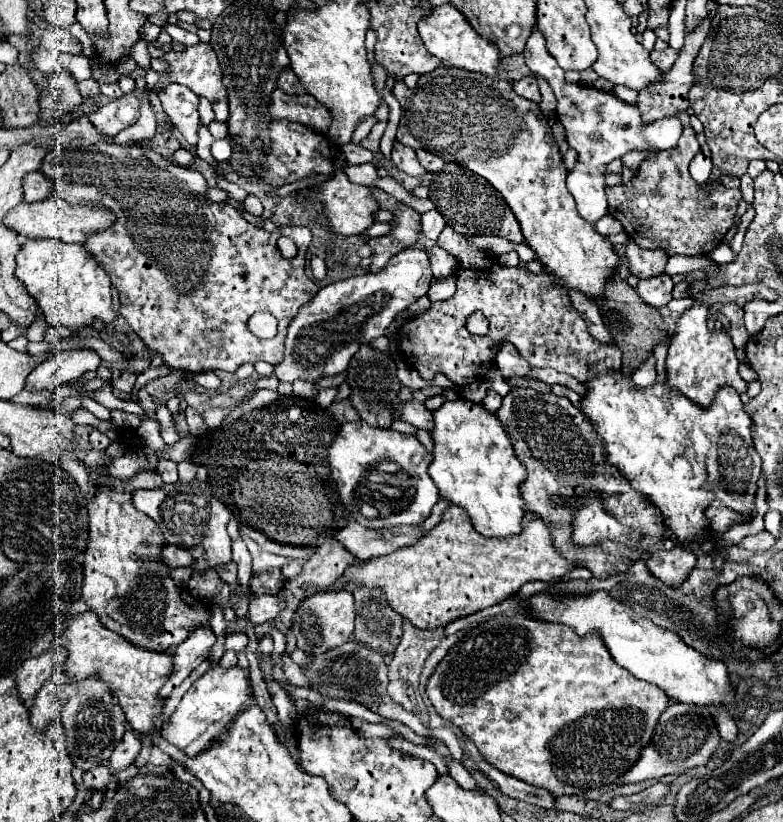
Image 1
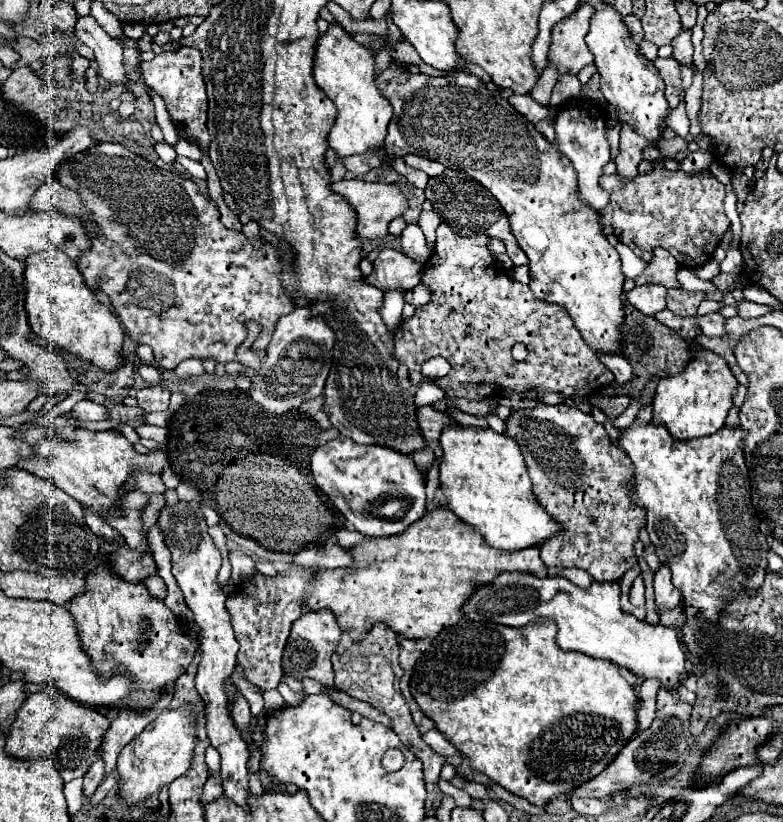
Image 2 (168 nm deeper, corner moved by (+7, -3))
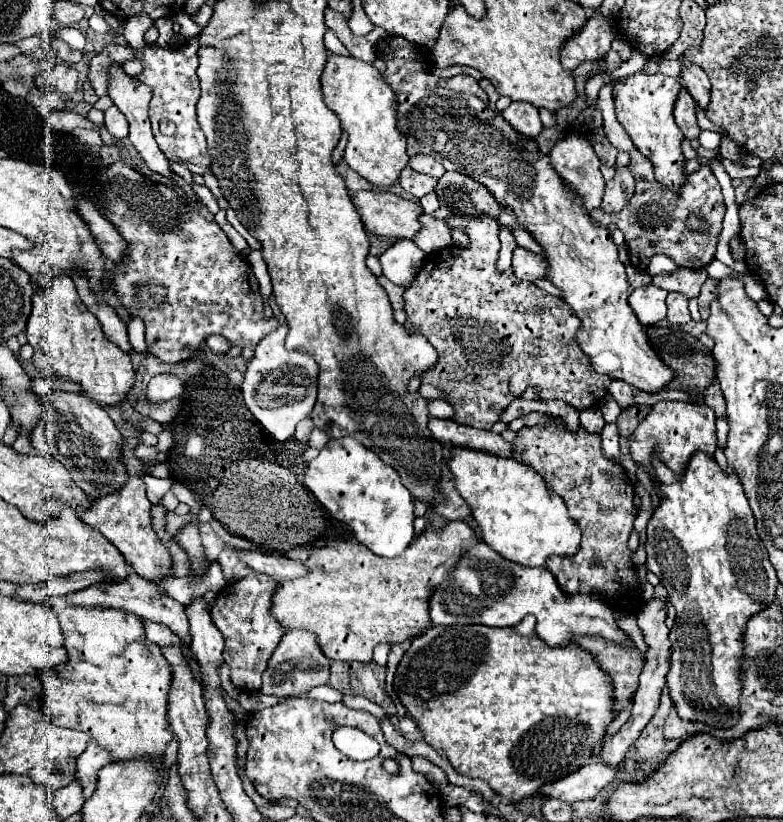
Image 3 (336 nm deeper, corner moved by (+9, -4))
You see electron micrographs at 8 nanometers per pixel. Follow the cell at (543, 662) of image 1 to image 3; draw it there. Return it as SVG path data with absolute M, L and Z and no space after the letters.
M529 615L525 617L521 623L513 625L513 627L483 627L483 625L453 625L453 627L429 627L425 629L425 633L413 637L411 647L407 649L407 653L403 655L403 659L399 661L397 673L395 673L395 691L397 697L401 699L401 703L405 705L405 709L409 711L409 715L415 719L417 727L423 733L423 739L441 755L445 757L453 769L459 775L467 775L467 777L479 777L483 781L489 783L489 787L503 795L505 799L511 801L521 801L527 799L531 795L537 793L537 789L549 781L561 779L569 773L573 773L575 769L579 769L581 765L591 763L591 749L595 747L597 741L601 741L607 725L613 721L613 693L611 693L611 685L609 685L609 677L605 677L601 673L601 669L597 667L597 663L593 661L593 657L589 657L589 653L585 653L579 645L565 645L565 647L549 647L545 645L545 641L541 641L535 633L535 617Z

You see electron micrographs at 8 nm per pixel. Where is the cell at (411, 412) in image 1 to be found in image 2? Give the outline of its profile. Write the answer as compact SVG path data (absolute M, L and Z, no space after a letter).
M421 406L421 408L417 408L417 424L419 424L419 430L421 430L423 438L427 440L427 444L433 446L439 442L439 436L441 436L441 430L445 428L445 424L453 424L453 422L449 420L449 416L445 412L437 412L431 406Z

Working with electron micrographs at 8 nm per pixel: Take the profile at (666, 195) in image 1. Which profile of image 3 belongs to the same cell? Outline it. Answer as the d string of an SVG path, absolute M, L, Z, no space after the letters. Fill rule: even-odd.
M615 79L607 81L599 89L597 109L601 109L601 113L603 113L603 129L605 129L609 143L615 149L627 151L631 155L629 171L633 173L637 185L635 185L635 195L631 197L631 201L625 205L625 209L621 213L607 215L601 209L597 209L597 211L591 213L591 219L595 223L599 223L599 221L601 223L615 223L623 231L625 243L627 243L627 249L629 249L629 257L631 257L631 265L641 269L641 271L645 271L649 267L649 259L657 253L671 257L679 267L701 269L715 259L717 237L721 233L723 215L725 215L721 185L719 185L719 181L715 179L715 175L709 167L701 167L697 173L687 175L687 183L681 187L679 195L673 193L667 187L661 187L653 177L653 165L649 165L649 161L633 147L629 135L625 133L625 129L619 125L619 121L615 117L615 103L613 103L613 97L611 97L613 83L615 83ZM691 213L703 215L707 219L711 231L709 233L689 233L689 229L685 229L685 219Z

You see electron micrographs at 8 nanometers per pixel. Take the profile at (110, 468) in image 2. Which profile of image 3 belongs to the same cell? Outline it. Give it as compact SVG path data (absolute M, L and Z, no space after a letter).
M137 457L125 459L125 467L129 473L127 485L115 495L101 497L101 501L93 501L89 509L77 509L77 515L81 521L97 529L107 541L111 541L139 577L155 583L159 593L165 593L163 581L167 577L173 577L173 561L151 525L151 501L145 495L143 461L139 461Z

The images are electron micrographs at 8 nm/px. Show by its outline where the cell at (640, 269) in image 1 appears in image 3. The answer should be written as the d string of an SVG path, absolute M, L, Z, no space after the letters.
M704 268L677 269L675 273L655 275L651 283L665 289L665 291L677 291L677 293L683 293L687 299L693 299L699 295L699 289L707 278L709 277Z

